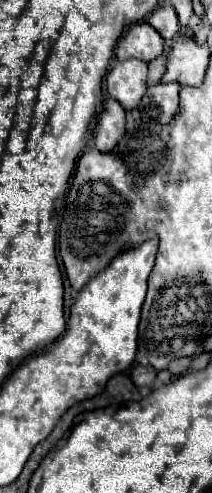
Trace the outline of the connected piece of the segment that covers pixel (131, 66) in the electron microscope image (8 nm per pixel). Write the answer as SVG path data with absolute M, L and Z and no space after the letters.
M138 59L118 61L106 75L106 89L112 99L116 99L124 111L140 105L146 91L146 71L148 65Z

